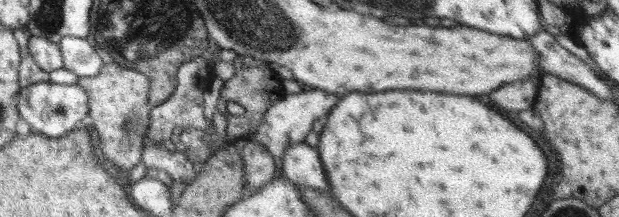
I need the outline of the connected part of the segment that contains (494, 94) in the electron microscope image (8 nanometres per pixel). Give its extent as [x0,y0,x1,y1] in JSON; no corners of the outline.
[489,76,540,111]

